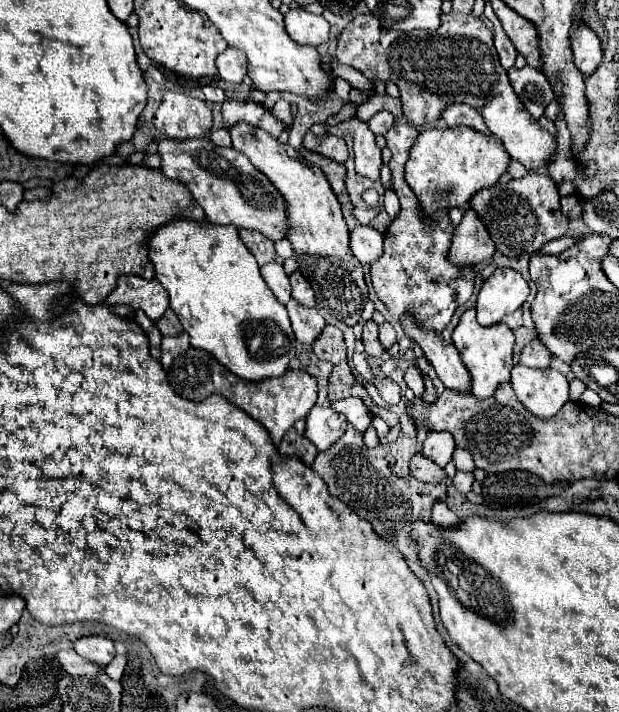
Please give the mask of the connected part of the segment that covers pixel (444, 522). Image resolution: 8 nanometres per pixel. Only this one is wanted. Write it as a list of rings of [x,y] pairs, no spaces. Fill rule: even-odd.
[[[435,502],[433,524],[437,524],[439,528],[455,528],[455,526],[461,524],[461,520],[447,506],[443,506],[443,502]]]

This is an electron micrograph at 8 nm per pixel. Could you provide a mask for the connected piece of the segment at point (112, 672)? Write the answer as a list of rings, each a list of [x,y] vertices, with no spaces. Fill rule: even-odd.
[[[117,654],[117,656],[115,656],[115,658],[105,666],[105,674],[107,674],[109,678],[113,678],[113,680],[121,680],[123,670],[125,670],[125,664],[127,664],[125,656]]]

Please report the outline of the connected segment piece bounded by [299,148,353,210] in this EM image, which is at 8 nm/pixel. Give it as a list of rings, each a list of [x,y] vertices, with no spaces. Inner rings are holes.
[[[301,148],[299,152],[301,152],[301,156],[307,162],[317,164],[325,172],[325,176],[327,176],[333,192],[337,194],[337,200],[341,202],[341,206],[347,206],[349,210],[353,210],[353,206],[349,202],[349,196],[347,196],[347,190],[345,190],[345,166],[339,164],[339,162],[333,162],[333,160],[321,156],[321,154],[315,154],[315,152],[307,150],[307,148]]]

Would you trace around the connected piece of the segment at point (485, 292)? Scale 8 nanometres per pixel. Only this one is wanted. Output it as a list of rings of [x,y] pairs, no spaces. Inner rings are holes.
[[[495,268],[495,272],[483,282],[477,298],[477,322],[481,326],[493,326],[503,316],[513,314],[529,296],[527,280],[511,268]]]

